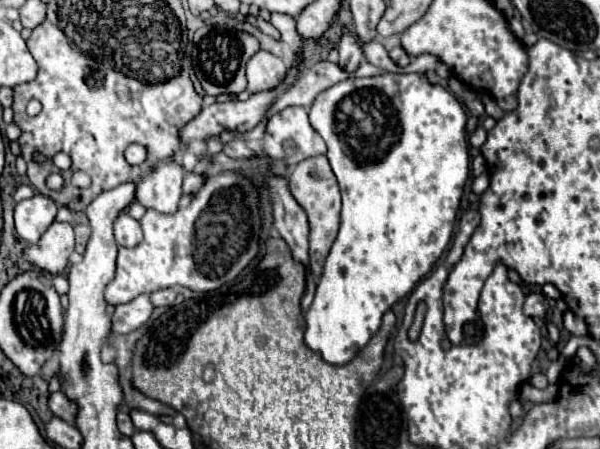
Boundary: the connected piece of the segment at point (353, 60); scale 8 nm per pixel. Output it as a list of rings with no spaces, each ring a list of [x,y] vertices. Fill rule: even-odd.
[[[342,27],[342,37],[338,41],[338,53],[340,53],[340,61],[338,65],[346,71],[354,71],[360,63],[360,59],[364,57],[362,47],[358,45],[354,33],[350,31],[350,27]]]

